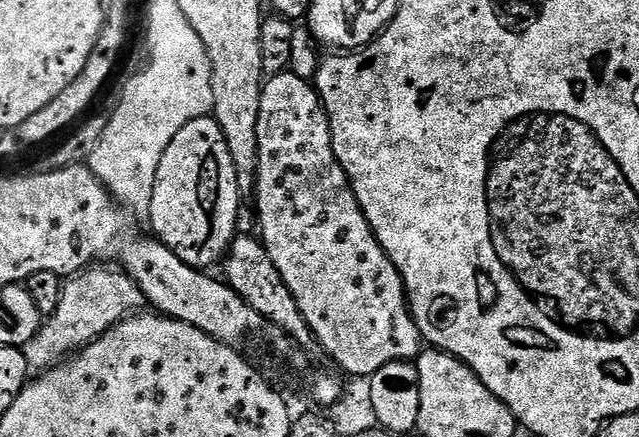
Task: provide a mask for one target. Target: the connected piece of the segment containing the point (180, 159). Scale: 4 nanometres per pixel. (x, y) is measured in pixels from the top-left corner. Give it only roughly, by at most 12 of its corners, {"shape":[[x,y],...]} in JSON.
{"shape":[[212,116],[160,156],[158,241],[209,271],[239,233],[238,177]]}

